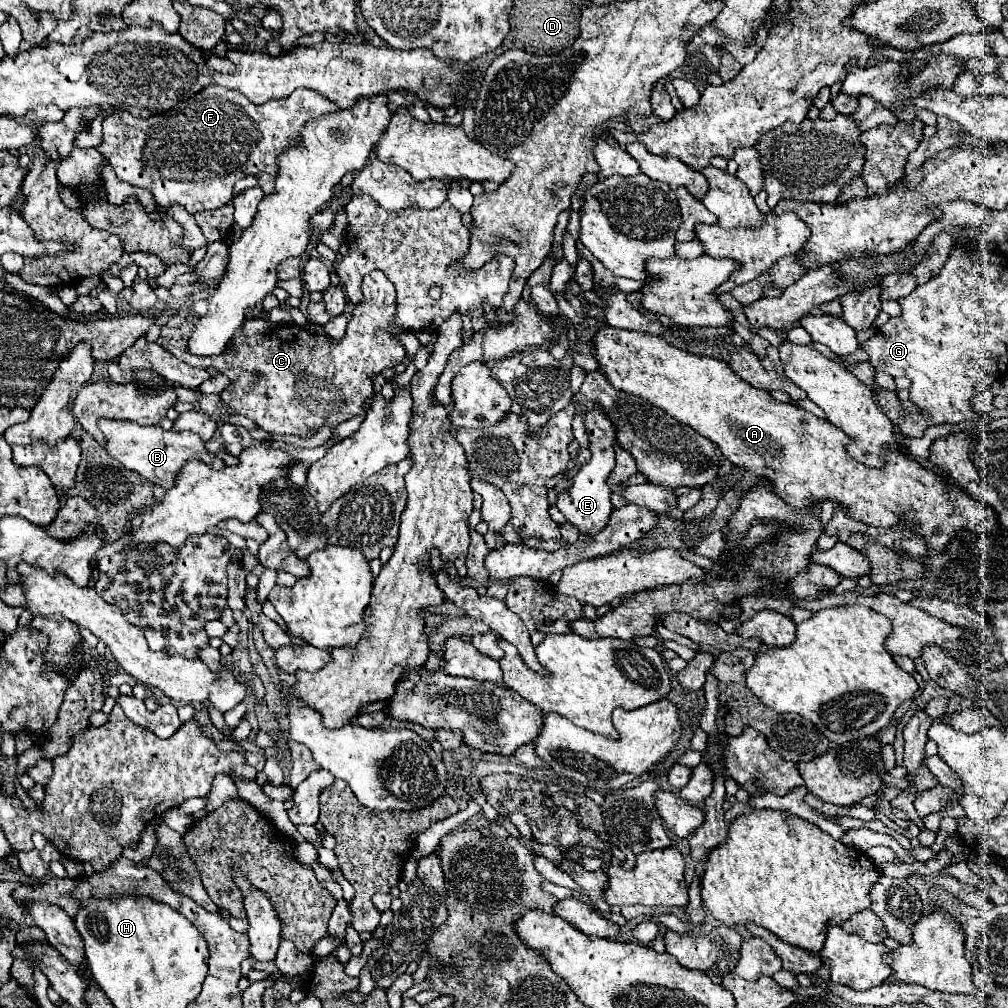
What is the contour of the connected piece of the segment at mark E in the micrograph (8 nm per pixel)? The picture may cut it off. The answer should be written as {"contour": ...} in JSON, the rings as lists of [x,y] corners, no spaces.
{"contour":[[[595,406],[591,412],[585,414],[585,428],[589,438],[591,460],[579,468],[573,476],[573,488],[569,492],[561,492],[557,496],[557,508],[565,514],[567,522],[571,522],[581,534],[597,534],[609,522],[611,516],[611,488],[607,486],[607,478],[615,466],[615,452],[613,446],[617,444],[617,428],[611,424],[607,414]]]}

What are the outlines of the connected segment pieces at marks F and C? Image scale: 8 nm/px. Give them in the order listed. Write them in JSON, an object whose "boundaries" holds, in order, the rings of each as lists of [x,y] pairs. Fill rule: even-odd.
{"boundaries":[[[[207,86],[199,94],[179,102],[165,114],[137,118],[125,110],[119,110],[117,114],[105,118],[103,142],[97,150],[103,154],[103,158],[107,158],[115,176],[119,176],[123,182],[151,190],[157,206],[171,208],[171,202],[179,202],[187,208],[189,214],[195,214],[199,210],[215,210],[229,204],[233,196],[233,184],[247,174],[257,176],[259,188],[265,194],[271,194],[275,190],[277,156],[287,150],[287,146],[297,142],[295,138],[307,120],[337,110],[339,108],[331,100],[321,98],[321,94],[315,94],[307,88],[299,88],[283,100],[271,100],[257,106],[243,98],[243,94],[239,94],[237,90]]],[[[375,270],[363,278],[361,292],[363,300],[353,308],[353,318],[347,326],[345,338],[335,340],[333,344],[299,326],[279,326],[275,332],[257,334],[251,340],[243,330],[237,330],[225,354],[197,358],[189,354],[185,346],[197,318],[189,318],[181,328],[163,326],[157,344],[179,360],[191,362],[191,366],[213,366],[229,376],[231,384],[221,392],[221,400],[229,404],[235,414],[251,418],[259,428],[271,434],[311,438],[321,426],[333,428],[361,414],[365,402],[373,398],[369,376],[393,368],[405,358],[403,346],[395,340],[399,330],[393,330],[391,326],[395,314],[395,286]],[[231,348],[235,348],[235,352],[231,352]]]]}

